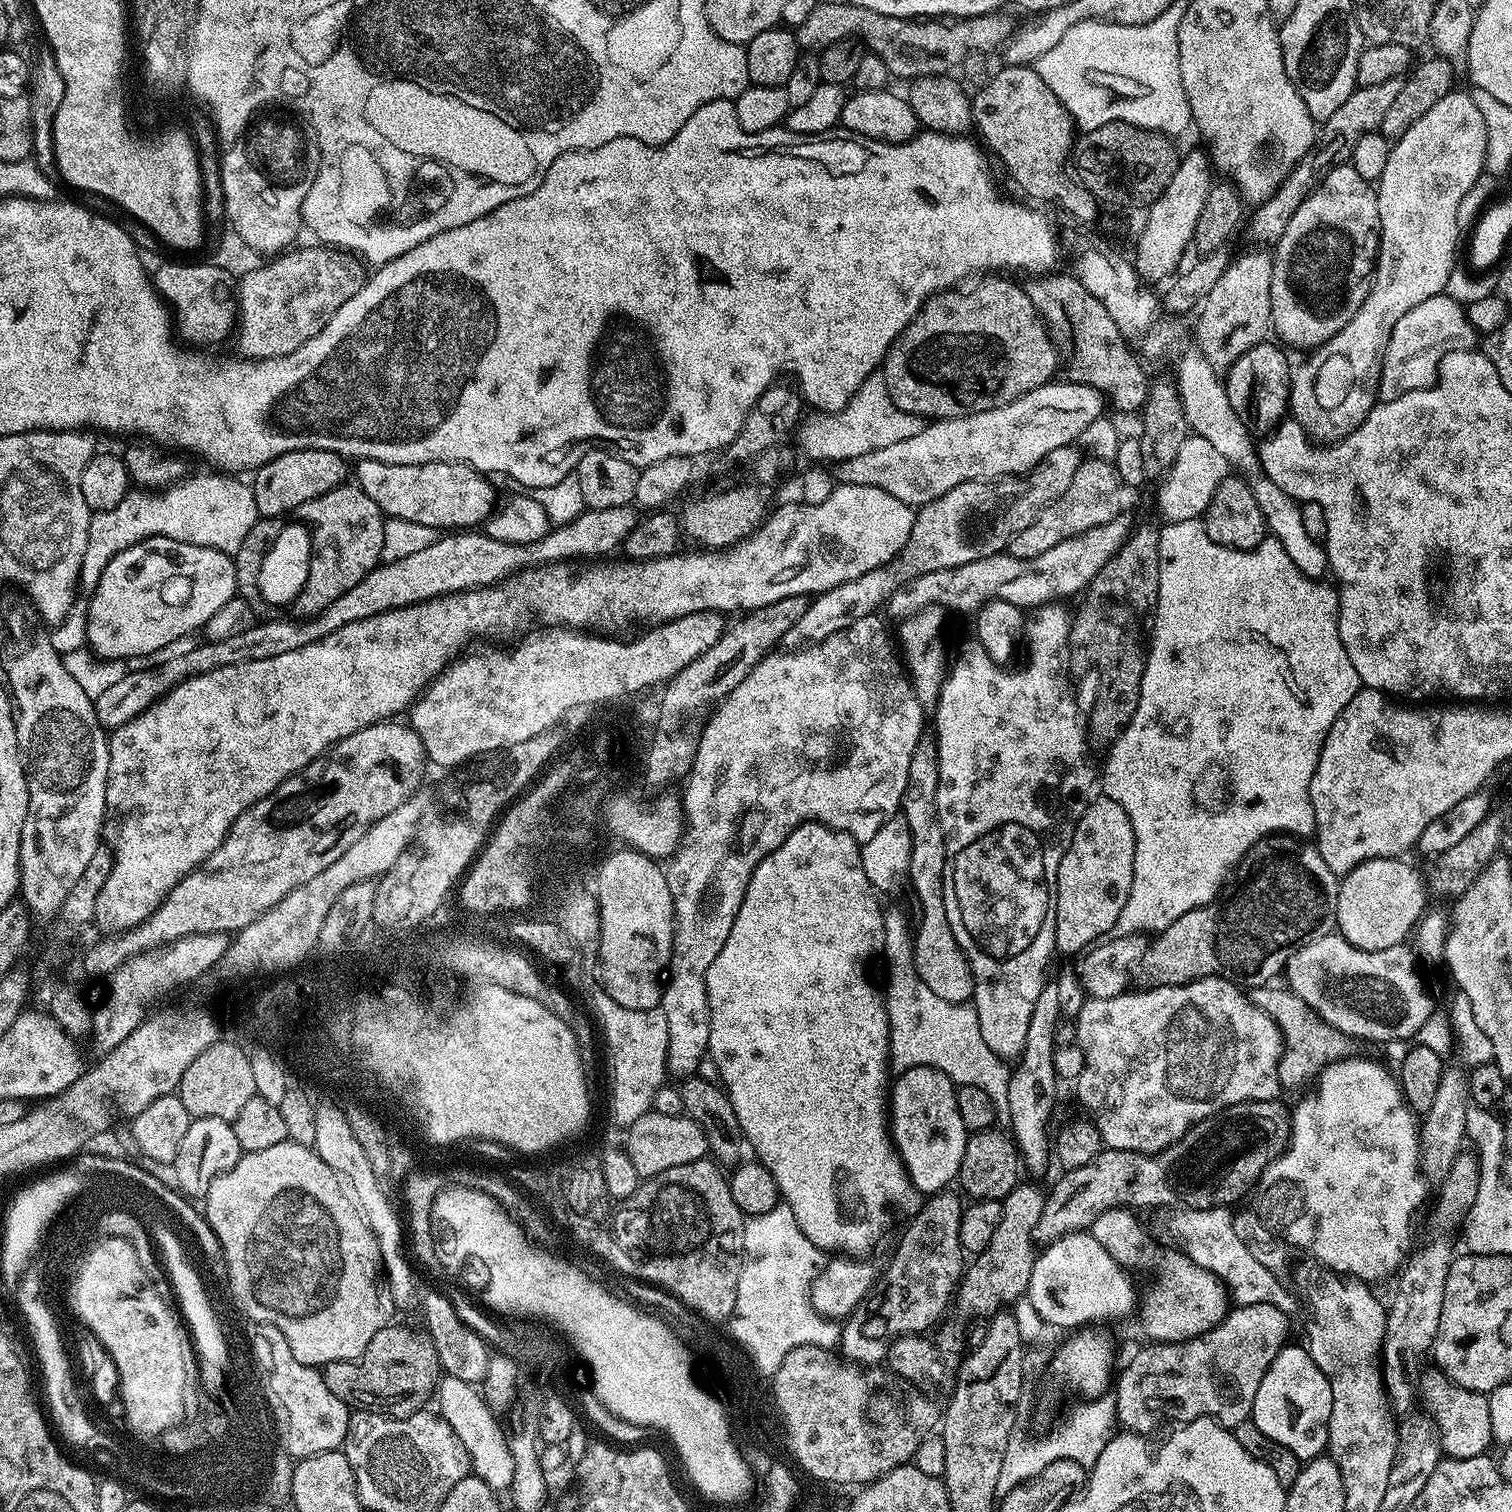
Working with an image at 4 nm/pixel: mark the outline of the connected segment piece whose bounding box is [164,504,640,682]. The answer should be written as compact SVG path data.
M633 505L604 507L587 509L578 518L568 524L557 525L547 536L539 539L538 542L514 544L500 542L487 536L487 533L466 530L463 532L452 532L439 537L428 547L419 550L400 560L385 562L377 565L376 569L370 572L366 578L362 578L357 586L351 587L342 597L335 599L322 614L295 620L276 620L269 618L244 627L238 633L224 638L220 641L203 641L202 644L190 648L178 655L169 655L164 661L168 666L174 666L174 680L182 682L191 676L201 676L209 673L210 670L222 669L223 666L238 665L248 661L262 661L265 658L278 657L280 654L290 653L291 650L301 649L302 646L310 645L322 637L329 636L334 630L340 629L350 622L360 621L362 618L373 617L374 614L388 612L391 609L404 608L406 605L416 604L419 601L429 600L431 597L448 595L452 592L463 592L474 588L485 588L507 579L517 572L531 567L539 567L541 564L561 563L571 560L592 560L602 558L623 545L625 538L639 522L639 511Z

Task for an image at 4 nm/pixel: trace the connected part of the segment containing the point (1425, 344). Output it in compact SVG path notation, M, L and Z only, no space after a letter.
M1445 294L1426 298L1426 302L1418 302L1414 310L1406 310L1406 314L1402 314L1398 326L1394 326L1390 334L1390 342L1380 365L1379 399L1391 400L1392 397L1400 395L1405 385L1398 377L1411 377L1414 372L1412 367L1415 366L1416 360L1422 359L1423 356L1428 356L1431 352L1466 352L1475 349L1477 344L1478 333L1468 320L1465 305Z

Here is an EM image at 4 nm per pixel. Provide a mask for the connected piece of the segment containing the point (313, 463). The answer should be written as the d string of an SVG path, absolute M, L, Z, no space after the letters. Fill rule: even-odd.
M317 448L294 450L266 462L261 468L255 469L250 480L257 513L261 517L283 517L284 512L295 513L302 502L310 502L310 498L318 498L345 483L350 476L350 468L344 464L347 464L345 457L337 452Z

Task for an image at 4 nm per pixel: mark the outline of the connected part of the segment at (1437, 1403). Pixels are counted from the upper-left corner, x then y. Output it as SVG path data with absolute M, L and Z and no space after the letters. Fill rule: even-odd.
M1430 1368L1416 1382L1416 1398L1421 1411L1430 1418L1436 1429L1441 1451L1451 1459L1461 1460L1462 1458L1470 1458L1485 1455L1487 1444L1492 1439L1492 1427L1490 1426L1490 1406L1488 1405L1488 1397L1483 1392L1468 1391L1464 1387L1460 1387L1453 1383L1444 1372L1437 1368Z

